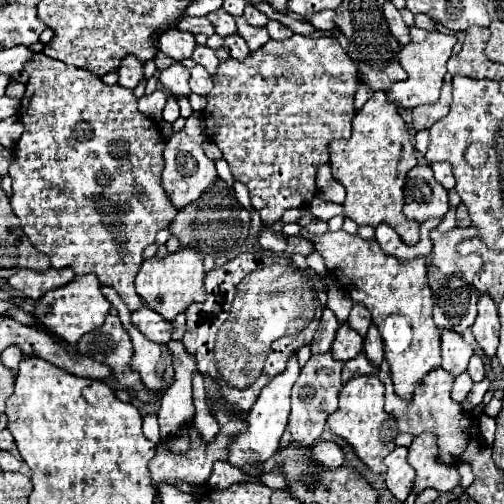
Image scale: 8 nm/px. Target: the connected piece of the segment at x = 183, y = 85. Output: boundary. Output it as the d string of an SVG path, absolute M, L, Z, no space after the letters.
M173 63L171 67L159 71L159 83L165 91L169 91L173 97L189 97L189 69L181 63Z

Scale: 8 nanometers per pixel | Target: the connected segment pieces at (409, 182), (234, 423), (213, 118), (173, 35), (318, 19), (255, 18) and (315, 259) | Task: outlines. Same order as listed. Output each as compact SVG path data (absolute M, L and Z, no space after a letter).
M419 165L405 179L403 215L423 223L429 217L445 217L449 211L447 191L435 181L429 165Z
M217 411L215 413L215 419L219 421L221 425L221 435L215 437L213 443L205 445L201 441L201 437L195 433L193 425L185 425L185 435L181 437L175 437L175 439L169 439L165 443L159 443L157 445L157 453L155 457L149 461L149 471L151 471L151 479L153 483L157 485L159 481L177 481L177 479L183 479L187 483L207 483L209 475L211 475L211 469L213 469L213 463L215 461L227 461L227 443L229 439L241 431L243 427L247 427L247 423L235 415L229 415L229 413L223 413L223 411Z
M293 35L285 41L269 41L267 45L263 45L259 51L251 53L245 61L223 61L219 65L217 75L213 75L213 91L207 95L207 107L203 111L203 119L207 125L207 135L209 139L221 149L223 159L229 163L233 177L237 181L241 181L243 185L247 185L249 195L251 195L251 205L253 209L259 211L263 225L273 225L277 221L281 221L281 215L291 209L291 207L307 207L315 197L317 197L317 187L315 187L315 173L317 167L323 163L329 163L329 143L335 139L347 139L351 135L351 119L355 115L355 107L353 107L353 95L357 89L357 67L355 63L349 59L349 55L343 51L343 47L339 45L339 41L335 37L305 37L305 35Z
M169 29L159 37L159 49L171 57L173 61L183 61L193 55L193 49L197 47L195 35L185 33L179 29Z
M319 11L319 13L311 15L307 21L309 21L317 31L327 31L327 29L335 29L333 17L335 17L335 11Z
M247 5L245 7L245 19L247 19L247 23L251 23L253 27L265 27L267 25L267 15L263 15L261 11L257 11L253 5Z
M307 255L305 259L307 259L307 265L309 265L315 273L319 273L321 277L327 277L327 267L325 267L321 255Z

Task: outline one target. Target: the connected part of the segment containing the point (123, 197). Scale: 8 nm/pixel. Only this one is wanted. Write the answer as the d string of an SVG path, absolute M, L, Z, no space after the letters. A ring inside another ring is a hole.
M37 53L35 59L31 59L31 63L27 63L25 71L29 73L29 83L27 83L27 91L21 99L21 107L19 107L19 117L21 123L25 127L17 147L15 147L15 159L9 167L9 177L13 181L13 197L11 197L11 207L13 213L19 217L21 221L21 229L25 231L25 235L29 237L31 245L37 247L41 253L45 253L51 259L51 267L55 269L63 269L63 267L71 267L77 275L85 275L85 273L95 273L101 285L111 285L119 291L121 299L127 303L129 311L135 311L137 307L143 305L141 297L135 293L135 275L143 263L143 249L151 243L155 243L155 235L157 231L161 231L163 227L169 227L173 217L177 215L177 209L173 207L171 199L167 197L167 193L161 187L161 169L163 169L163 137L159 133L159 127L153 119L147 119L139 109L137 109L137 99L133 97L131 89L125 89L121 85L105 85L99 77L95 77L91 71L83 71L71 65L63 65L61 61L55 61L51 57L47 57L45 53Z

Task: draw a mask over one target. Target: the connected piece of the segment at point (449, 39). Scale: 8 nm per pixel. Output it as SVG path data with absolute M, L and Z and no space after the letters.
M411 27L411 43L405 45L399 53L399 63L407 71L409 77L401 83L395 83L391 87L391 91L387 91L387 99L391 103L395 103L399 109L413 109L417 105L435 103L441 95L443 77L447 73L445 63L451 57L455 43L457 43L457 37L453 37L453 35L445 35L439 31L431 33L431 31L425 31L419 27Z

